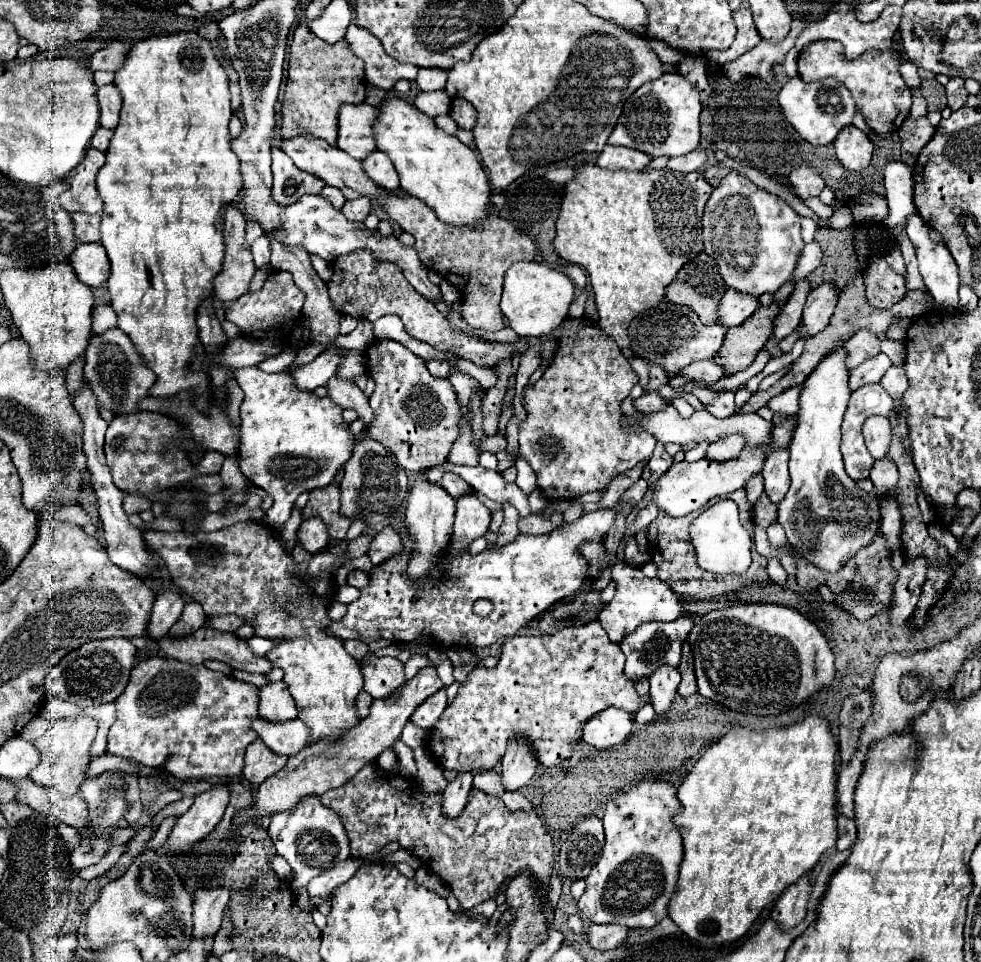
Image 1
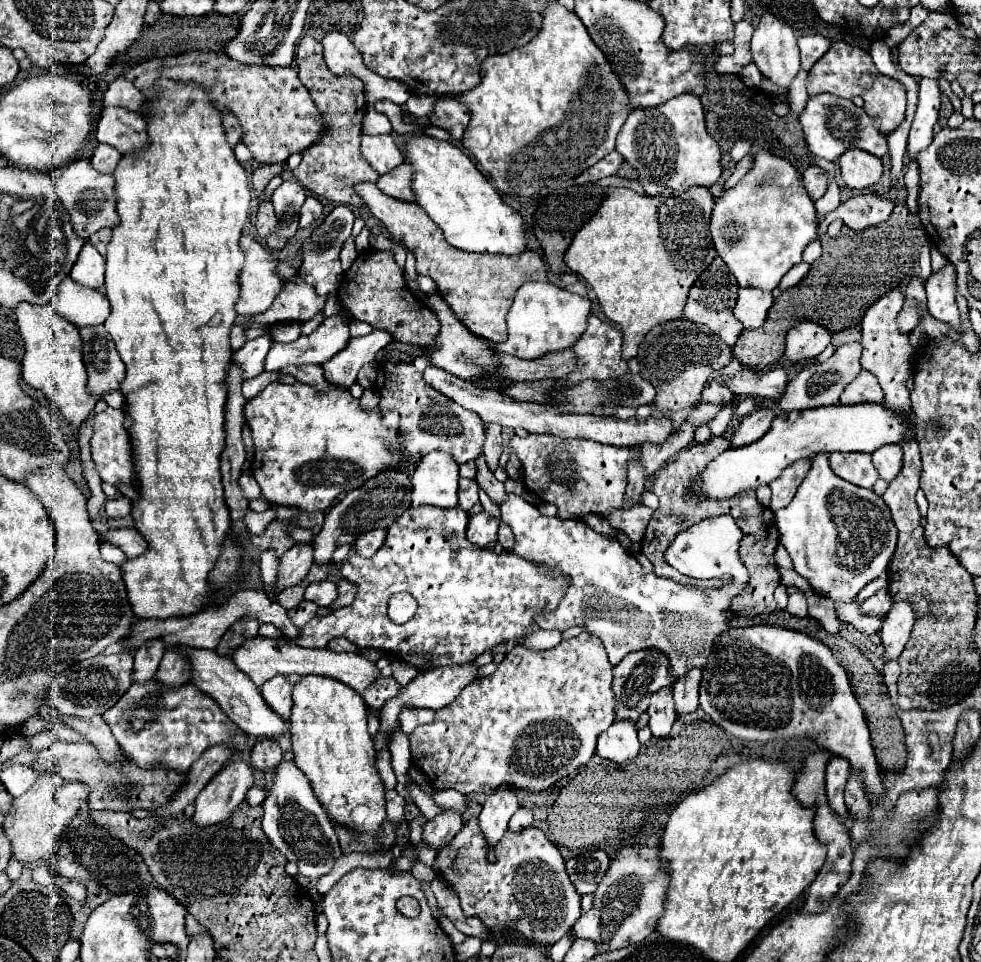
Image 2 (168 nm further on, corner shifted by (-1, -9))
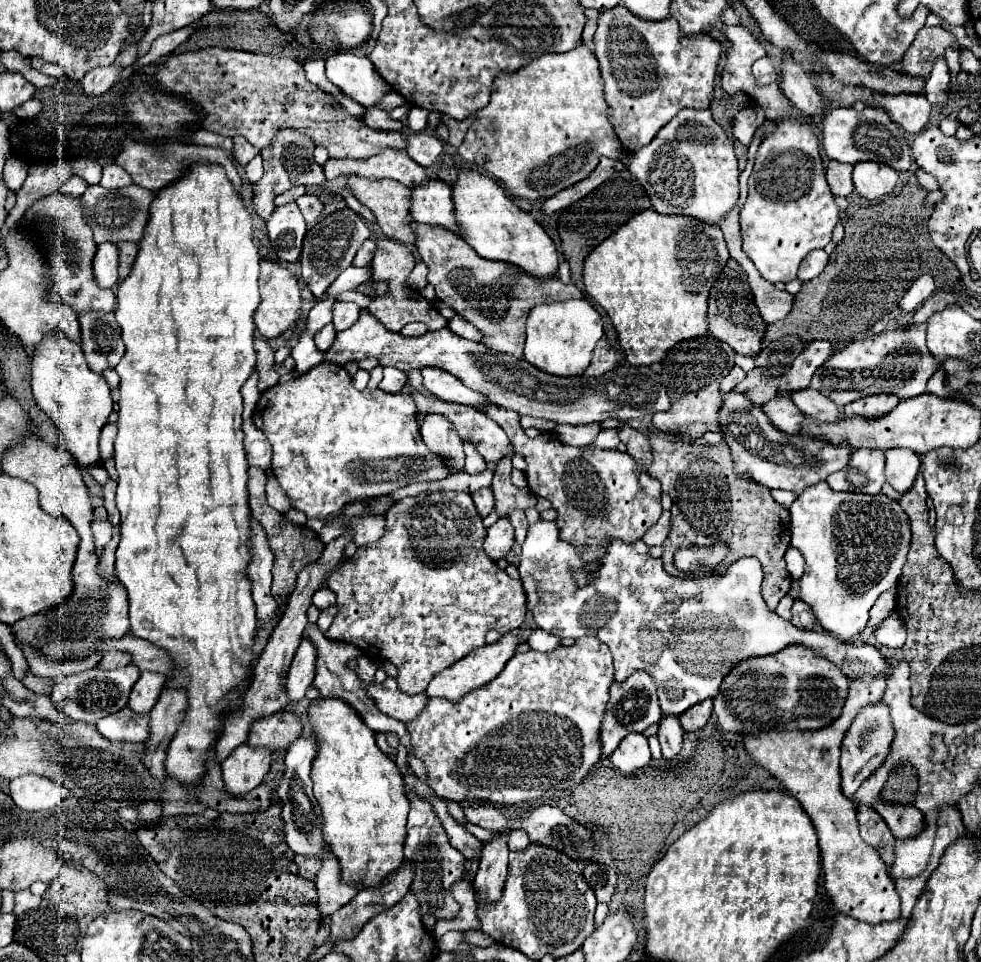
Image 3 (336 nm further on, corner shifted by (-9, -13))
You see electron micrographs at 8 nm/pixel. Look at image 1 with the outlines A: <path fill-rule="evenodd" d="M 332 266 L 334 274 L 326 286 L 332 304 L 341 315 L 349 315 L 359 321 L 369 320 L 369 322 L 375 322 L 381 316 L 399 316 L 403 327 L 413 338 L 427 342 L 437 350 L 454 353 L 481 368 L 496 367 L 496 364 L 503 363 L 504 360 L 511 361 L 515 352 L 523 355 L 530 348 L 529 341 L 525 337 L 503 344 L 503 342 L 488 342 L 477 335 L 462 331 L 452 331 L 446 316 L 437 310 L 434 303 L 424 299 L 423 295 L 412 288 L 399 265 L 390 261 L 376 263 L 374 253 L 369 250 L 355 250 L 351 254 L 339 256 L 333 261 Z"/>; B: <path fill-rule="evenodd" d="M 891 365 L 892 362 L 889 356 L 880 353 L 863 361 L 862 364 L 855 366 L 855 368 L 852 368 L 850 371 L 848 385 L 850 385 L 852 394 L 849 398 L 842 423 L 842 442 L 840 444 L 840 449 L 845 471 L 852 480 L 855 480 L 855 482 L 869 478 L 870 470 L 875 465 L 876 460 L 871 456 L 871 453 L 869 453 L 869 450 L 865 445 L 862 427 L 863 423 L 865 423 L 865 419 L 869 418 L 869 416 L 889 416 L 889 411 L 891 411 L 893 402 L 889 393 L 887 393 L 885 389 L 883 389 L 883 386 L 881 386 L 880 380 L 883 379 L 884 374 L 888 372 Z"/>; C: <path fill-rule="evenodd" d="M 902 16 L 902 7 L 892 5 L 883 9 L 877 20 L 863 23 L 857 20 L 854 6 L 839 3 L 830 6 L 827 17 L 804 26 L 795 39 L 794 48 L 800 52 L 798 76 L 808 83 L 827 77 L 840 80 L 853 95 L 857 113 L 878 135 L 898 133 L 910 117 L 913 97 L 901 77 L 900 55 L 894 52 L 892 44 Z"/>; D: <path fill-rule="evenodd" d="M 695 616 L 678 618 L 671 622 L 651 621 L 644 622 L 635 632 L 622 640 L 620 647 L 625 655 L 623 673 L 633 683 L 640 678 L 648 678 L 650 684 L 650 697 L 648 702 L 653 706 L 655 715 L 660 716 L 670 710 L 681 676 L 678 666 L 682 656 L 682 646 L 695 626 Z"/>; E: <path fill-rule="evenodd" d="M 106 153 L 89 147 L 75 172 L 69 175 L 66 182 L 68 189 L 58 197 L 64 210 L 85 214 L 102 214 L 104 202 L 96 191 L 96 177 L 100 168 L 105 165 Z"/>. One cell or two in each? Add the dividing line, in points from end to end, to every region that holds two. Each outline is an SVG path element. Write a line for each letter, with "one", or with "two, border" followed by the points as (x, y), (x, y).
A: one
B: two, border (879, 383), (866, 383), (852, 391)
C: two, border (893, 51), (869, 48), (850, 59), (837, 40), (818, 39), (807, 45), (800, 53)
D: two, border (677, 667), (661, 665), (649, 678)
E: one

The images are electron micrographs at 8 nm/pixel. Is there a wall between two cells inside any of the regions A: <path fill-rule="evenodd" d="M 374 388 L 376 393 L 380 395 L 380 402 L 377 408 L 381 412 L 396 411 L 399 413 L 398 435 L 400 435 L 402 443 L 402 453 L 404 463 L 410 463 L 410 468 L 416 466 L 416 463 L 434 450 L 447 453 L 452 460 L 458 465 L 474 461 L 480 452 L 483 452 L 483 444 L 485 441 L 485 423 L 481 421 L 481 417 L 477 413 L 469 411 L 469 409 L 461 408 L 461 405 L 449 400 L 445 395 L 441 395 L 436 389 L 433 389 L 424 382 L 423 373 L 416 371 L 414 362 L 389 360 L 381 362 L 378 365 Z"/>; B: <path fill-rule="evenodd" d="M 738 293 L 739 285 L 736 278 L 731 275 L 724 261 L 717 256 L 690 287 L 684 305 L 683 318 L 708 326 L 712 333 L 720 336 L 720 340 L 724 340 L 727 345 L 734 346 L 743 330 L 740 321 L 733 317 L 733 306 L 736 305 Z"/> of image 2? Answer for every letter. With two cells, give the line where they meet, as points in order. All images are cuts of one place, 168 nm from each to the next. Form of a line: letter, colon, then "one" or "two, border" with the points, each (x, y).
A: one
B: one

